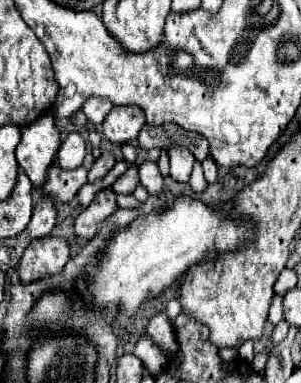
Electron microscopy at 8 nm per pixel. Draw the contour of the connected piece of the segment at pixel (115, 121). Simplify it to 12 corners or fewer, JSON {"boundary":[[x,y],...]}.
{"boundary":[[113,106],[103,134],[117,144],[135,142],[145,126],[139,106]]}

